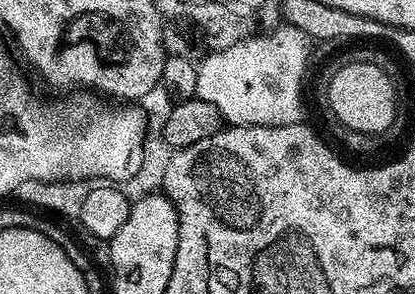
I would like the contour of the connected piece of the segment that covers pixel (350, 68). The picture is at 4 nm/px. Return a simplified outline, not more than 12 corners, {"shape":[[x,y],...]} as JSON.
{"shape":[[339,69],[326,91],[345,130],[384,136],[396,122],[391,73]]}

